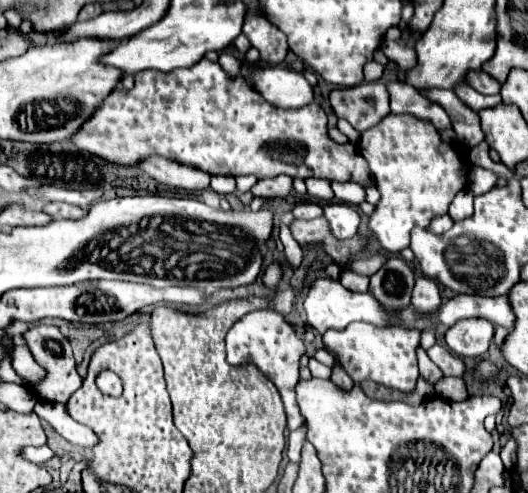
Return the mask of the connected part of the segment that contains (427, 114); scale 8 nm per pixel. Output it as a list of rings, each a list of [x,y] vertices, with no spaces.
[[[393,81],[387,85],[387,91],[391,97],[391,113],[409,113],[417,119],[433,123],[433,127],[437,131],[451,127],[451,121],[449,121],[447,113],[443,111],[443,107],[439,107],[437,103],[431,103],[429,99],[419,95],[411,85]]]

